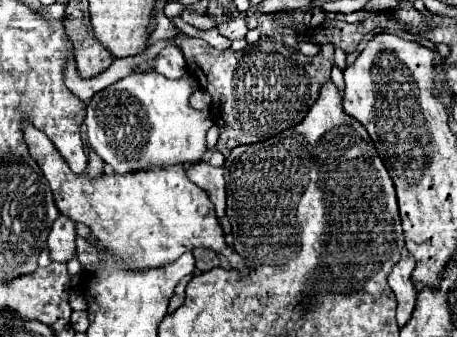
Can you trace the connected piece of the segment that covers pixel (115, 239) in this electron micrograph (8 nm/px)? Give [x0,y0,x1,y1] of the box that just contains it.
[24,122,248,276]

